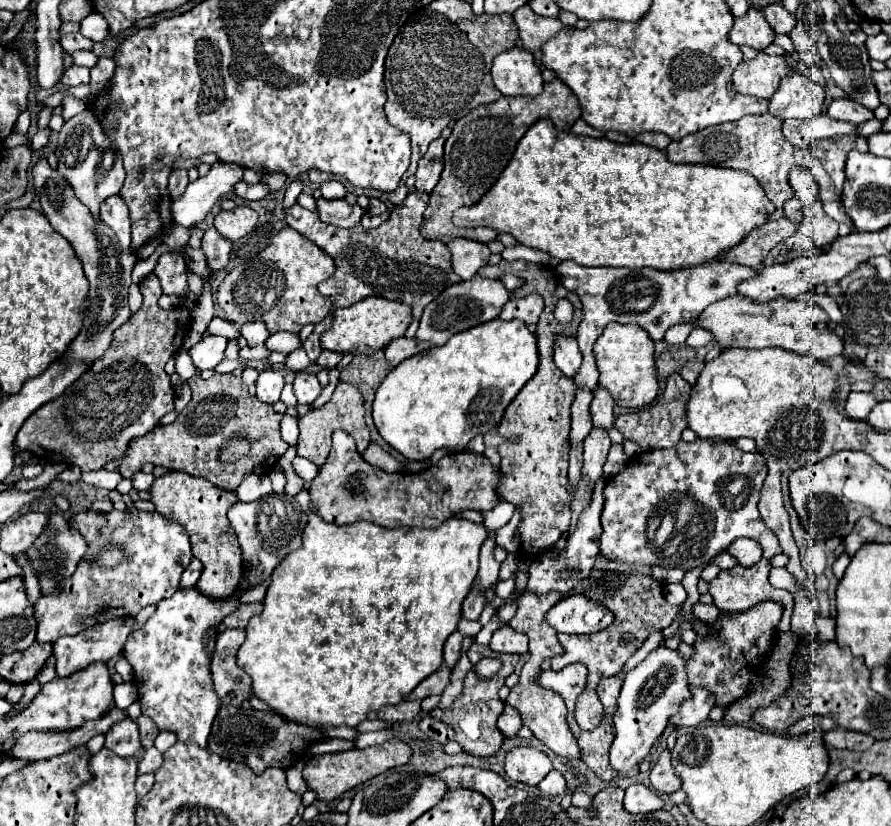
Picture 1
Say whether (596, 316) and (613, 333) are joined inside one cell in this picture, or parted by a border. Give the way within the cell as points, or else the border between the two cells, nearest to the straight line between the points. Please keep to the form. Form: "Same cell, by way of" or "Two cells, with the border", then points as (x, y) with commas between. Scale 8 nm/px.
Two cells, with the border (597, 369), (593, 347), (596, 340), (602, 335), (604, 328), (610, 322), (636, 325), (648, 332), (652, 340)

